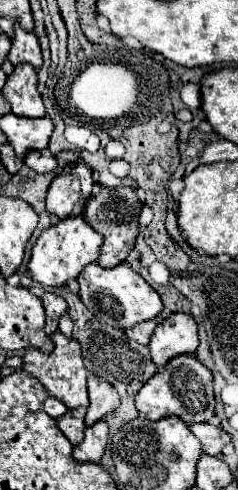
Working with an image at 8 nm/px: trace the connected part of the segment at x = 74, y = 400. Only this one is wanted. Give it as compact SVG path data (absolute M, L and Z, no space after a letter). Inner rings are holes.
M56 332L52 336L52 342L54 342L54 352L52 354L42 354L40 350L36 348L28 348L26 354L22 356L22 368L34 376L36 380L40 380L40 384L44 384L48 396L64 402L70 410L72 408L78 408L78 406L88 406L88 392L86 392L86 376L88 376L88 370L82 362L82 356L80 356L80 344L72 338L66 338L62 336L60 332Z

